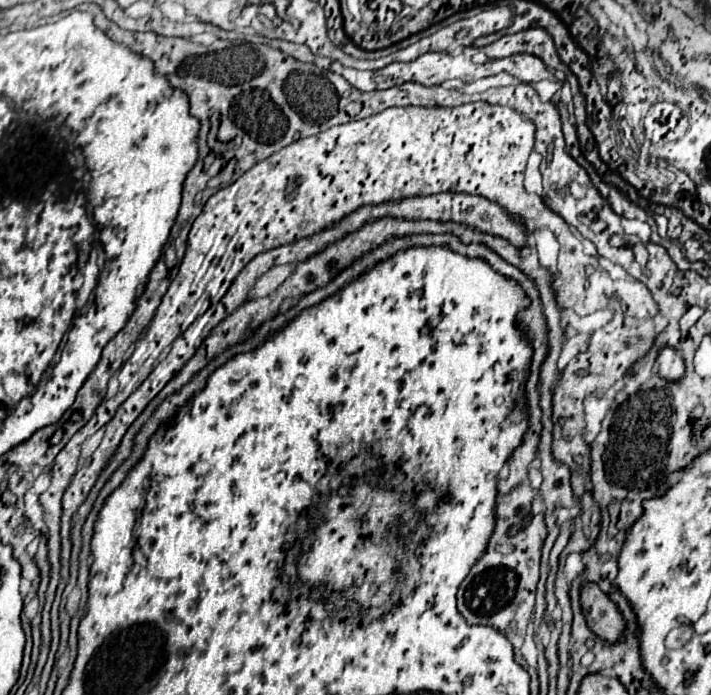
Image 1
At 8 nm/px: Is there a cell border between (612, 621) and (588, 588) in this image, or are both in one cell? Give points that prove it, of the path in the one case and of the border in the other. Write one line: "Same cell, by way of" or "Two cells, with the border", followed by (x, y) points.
Same cell, by way of (611, 614)

